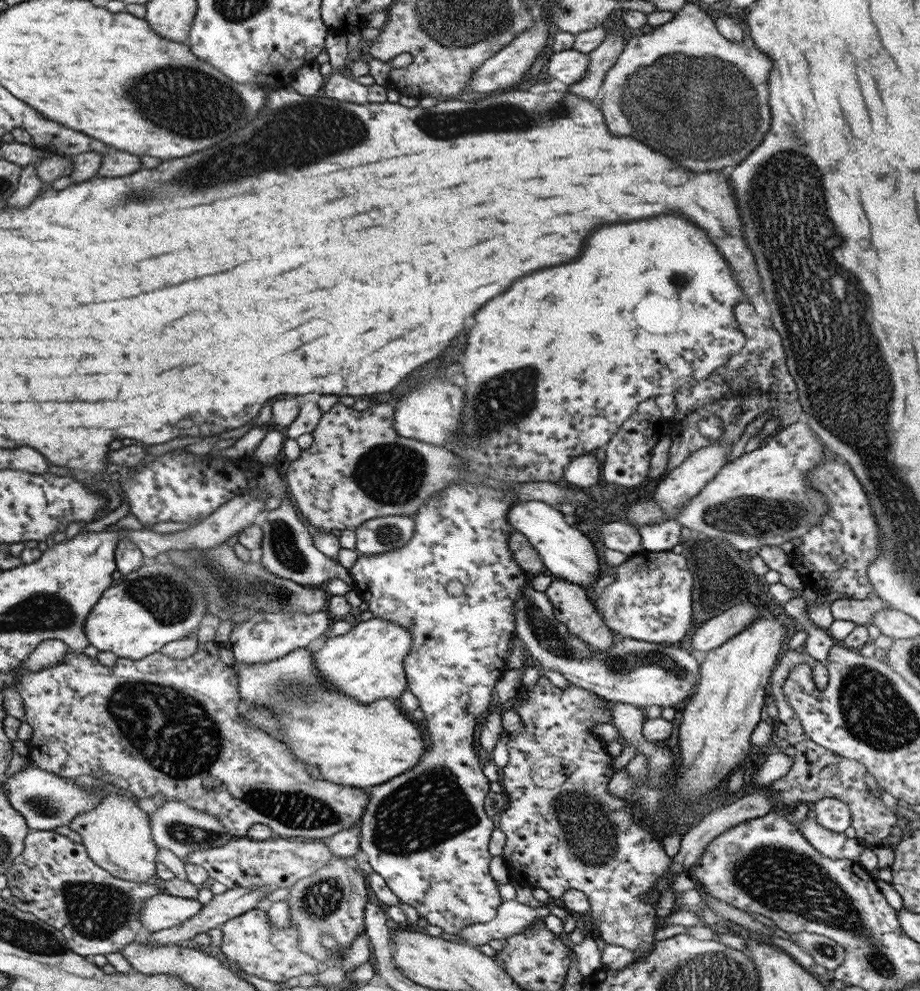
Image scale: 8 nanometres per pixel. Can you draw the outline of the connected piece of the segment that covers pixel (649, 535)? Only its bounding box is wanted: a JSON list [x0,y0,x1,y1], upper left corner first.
[639,520,682,552]

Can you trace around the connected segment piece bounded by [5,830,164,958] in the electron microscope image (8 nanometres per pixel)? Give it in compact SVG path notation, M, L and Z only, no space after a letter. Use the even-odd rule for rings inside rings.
M31 830L26 837L26 848L5 872L7 887L12 892L13 905L20 910L35 914L42 922L50 924L66 935L69 946L84 957L92 958L95 954L119 952L122 947L134 941L142 928L142 905L158 893L164 892L156 886L156 881L130 882L114 878L108 871L97 866L90 858L88 848L83 843L76 843L67 836L51 830Z

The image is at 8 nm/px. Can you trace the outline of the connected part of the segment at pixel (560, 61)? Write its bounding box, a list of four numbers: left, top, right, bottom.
[544,48,590,86]

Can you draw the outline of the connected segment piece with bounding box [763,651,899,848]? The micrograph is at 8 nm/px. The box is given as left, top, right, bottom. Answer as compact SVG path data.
M786 651L782 653L770 675L770 692L774 696L774 704L778 708L779 717L774 720L773 740L770 747L764 747L766 755L781 751L782 754L790 756L794 763L787 774L778 780L774 780L767 788L776 796L776 802L782 806L794 806L798 802L816 802L824 797L838 798L848 805L852 816L852 828L856 829L856 836L867 848L880 845L882 839L890 834L892 827L896 826L899 813L886 807L881 799L876 798L867 787L865 774L867 769L860 762L842 757L823 746L816 744L806 735L801 726L798 716L790 703L783 696L783 682L790 676L792 668L796 664L806 663L812 670L812 680L818 690L824 690L828 686L828 666L818 660L811 658L806 652L798 654L796 651Z

